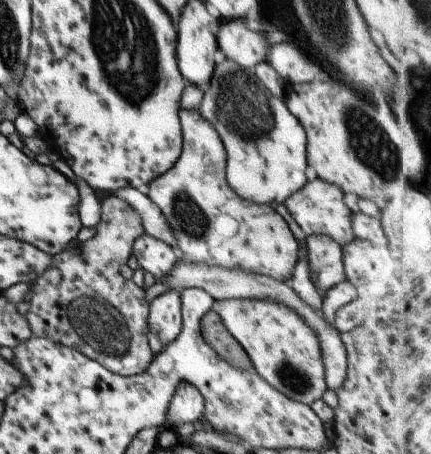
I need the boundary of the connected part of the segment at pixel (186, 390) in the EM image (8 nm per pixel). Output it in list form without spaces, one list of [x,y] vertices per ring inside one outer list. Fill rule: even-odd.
[[[191,382],[178,385],[170,401],[166,413],[165,427],[176,431],[176,427],[185,422],[194,422],[202,419],[205,411],[205,402],[202,391]]]

